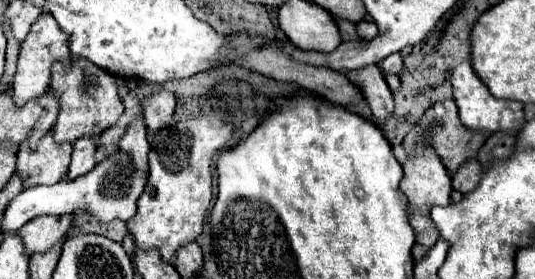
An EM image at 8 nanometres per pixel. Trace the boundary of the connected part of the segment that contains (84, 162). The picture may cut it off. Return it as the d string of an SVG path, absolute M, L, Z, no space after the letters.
M80 137L74 141L72 163L68 169L68 179L76 179L86 175L96 167L96 139L94 137Z

